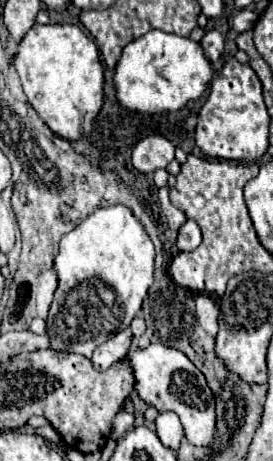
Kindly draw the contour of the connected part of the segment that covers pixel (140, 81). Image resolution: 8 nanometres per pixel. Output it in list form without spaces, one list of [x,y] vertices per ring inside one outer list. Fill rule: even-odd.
[[[151,30],[123,48],[113,80],[117,86],[119,104],[145,114],[161,114],[178,111],[189,100],[199,100],[207,92],[213,74],[213,66],[199,42],[177,34]]]

